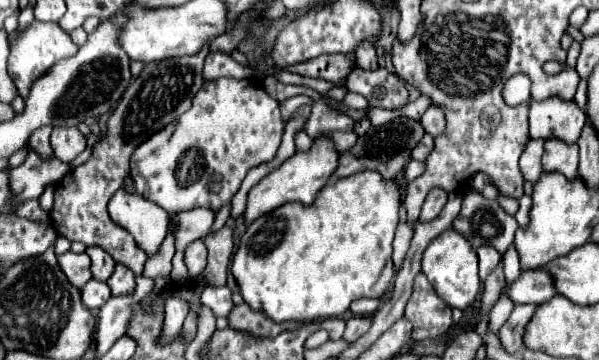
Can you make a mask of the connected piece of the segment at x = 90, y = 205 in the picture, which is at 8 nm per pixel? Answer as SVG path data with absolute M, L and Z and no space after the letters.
M209 44L201 48L195 56L171 58L163 62L145 64L141 74L131 80L129 88L121 96L119 104L107 120L105 136L93 146L91 158L69 170L55 188L55 206L51 210L51 222L59 236L69 242L83 242L85 246L99 246L113 256L117 264L131 268L137 276L143 272L147 262L147 252L135 244L135 238L127 230L119 228L107 214L107 202L119 190L125 174L129 172L129 158L133 150L147 140L151 134L159 132L167 124L175 122L189 106L203 84L203 60L209 52Z

